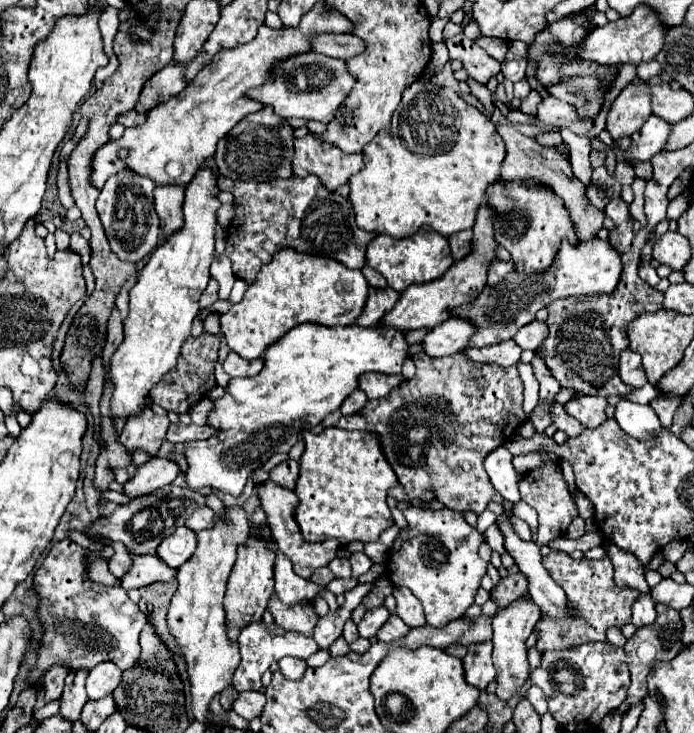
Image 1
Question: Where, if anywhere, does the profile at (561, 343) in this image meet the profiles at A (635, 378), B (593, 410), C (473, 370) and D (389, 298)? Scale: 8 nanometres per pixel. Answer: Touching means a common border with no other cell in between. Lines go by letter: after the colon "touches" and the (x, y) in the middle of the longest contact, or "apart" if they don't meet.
A: touches (622, 380)
B: touches (593, 395)
C: apart
D: apart

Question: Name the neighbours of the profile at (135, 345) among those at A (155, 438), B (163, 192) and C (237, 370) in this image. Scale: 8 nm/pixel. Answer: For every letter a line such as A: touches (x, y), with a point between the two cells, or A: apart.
A: touches (136, 413)
B: touches (182, 213)
C: apart

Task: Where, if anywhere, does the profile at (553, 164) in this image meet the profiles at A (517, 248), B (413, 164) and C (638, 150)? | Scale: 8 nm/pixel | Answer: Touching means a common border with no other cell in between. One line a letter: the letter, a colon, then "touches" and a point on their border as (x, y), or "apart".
A: touches (565, 208)
B: touches (505, 149)
C: apart

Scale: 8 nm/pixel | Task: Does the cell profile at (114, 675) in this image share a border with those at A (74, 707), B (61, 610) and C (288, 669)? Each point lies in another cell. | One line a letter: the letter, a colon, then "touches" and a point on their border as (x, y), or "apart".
A: touches (85, 685)
B: touches (109, 661)
C: apart

